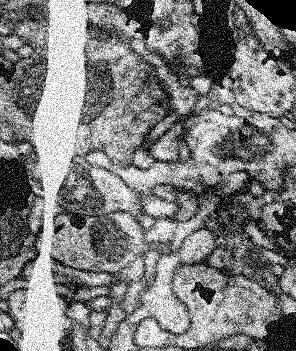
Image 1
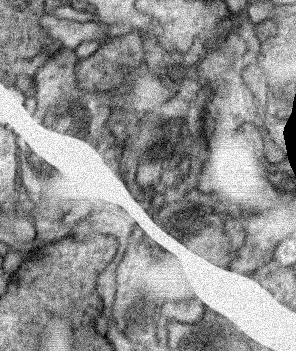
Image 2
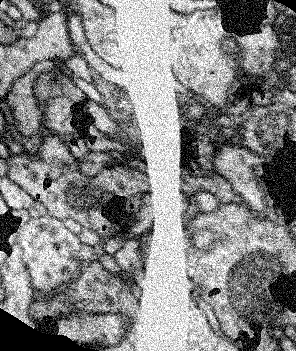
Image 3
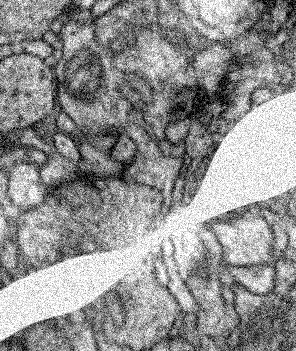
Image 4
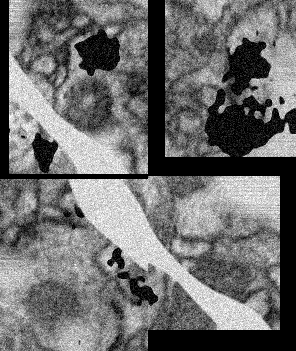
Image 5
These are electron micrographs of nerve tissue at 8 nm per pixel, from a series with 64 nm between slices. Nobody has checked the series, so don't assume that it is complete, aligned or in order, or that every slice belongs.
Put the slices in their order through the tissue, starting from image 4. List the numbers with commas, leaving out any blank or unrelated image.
4, 2, 5, 1, 3

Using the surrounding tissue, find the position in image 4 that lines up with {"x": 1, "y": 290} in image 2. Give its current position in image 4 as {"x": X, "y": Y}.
{"x": 36, "y": 200}

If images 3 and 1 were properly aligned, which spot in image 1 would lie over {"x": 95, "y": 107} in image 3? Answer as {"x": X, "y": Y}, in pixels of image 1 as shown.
{"x": 249, "y": 235}

